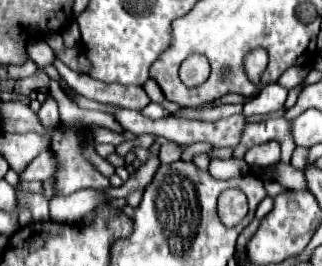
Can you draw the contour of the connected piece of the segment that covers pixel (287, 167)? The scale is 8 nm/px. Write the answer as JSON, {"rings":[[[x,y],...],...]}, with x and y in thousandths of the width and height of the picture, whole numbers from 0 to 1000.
{"rings":[[[863,605],[839,628],[851,643],[851,673],[882,695],[888,711],[950,711],[950,680],[944,680],[944,658],[932,635],[907,628],[901,613],[882,613],[882,605]]]}

